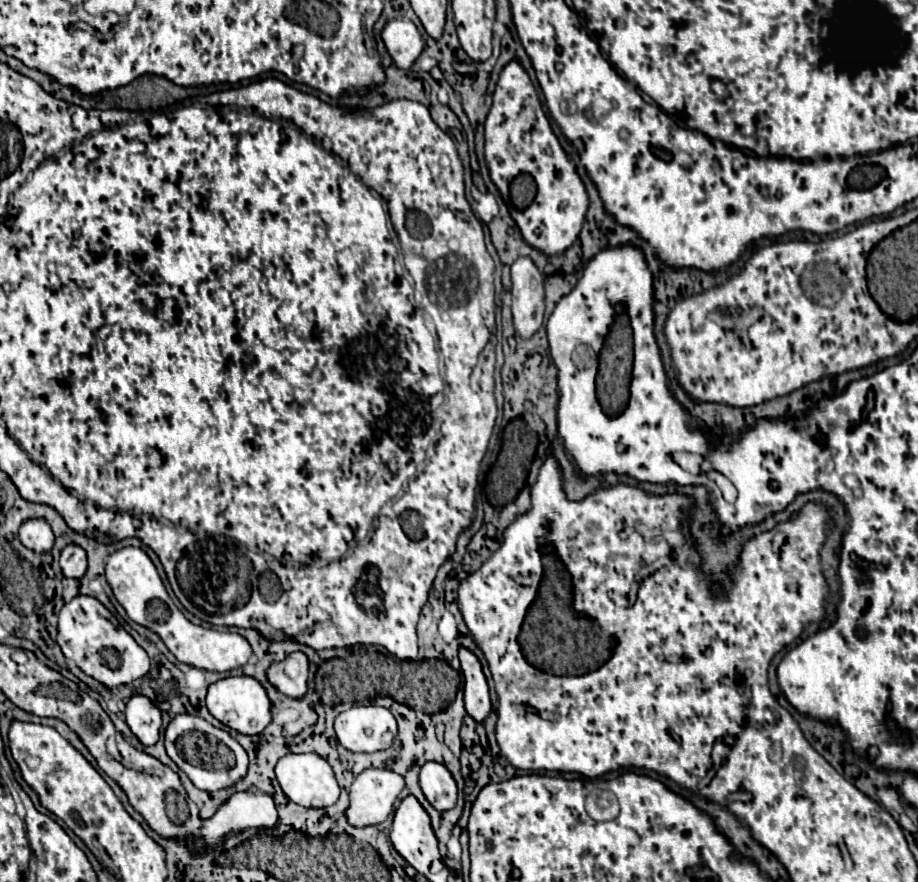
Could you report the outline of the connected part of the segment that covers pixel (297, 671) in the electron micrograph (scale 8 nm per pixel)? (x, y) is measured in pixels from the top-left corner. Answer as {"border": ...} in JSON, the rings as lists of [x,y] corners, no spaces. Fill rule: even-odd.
{"border":[[[294,652],[286,660],[270,664],[266,676],[278,692],[302,700],[308,692],[308,658],[302,652]]]}

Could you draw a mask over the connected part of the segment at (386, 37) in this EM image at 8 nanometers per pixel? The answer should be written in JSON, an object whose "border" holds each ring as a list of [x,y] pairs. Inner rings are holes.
{"border":[[[390,20],[382,30],[384,46],[398,68],[408,70],[424,50],[424,40],[410,20]]]}

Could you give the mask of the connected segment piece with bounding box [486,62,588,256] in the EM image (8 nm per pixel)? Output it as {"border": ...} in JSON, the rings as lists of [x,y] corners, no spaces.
{"border":[[[510,62],[496,84],[494,104],[486,118],[486,164],[492,168],[508,166],[508,174],[496,178],[500,188],[502,182],[512,182],[518,174],[530,174],[534,178],[538,196],[530,208],[516,210],[510,206],[510,214],[528,246],[546,256],[556,256],[576,242],[588,210],[588,194],[574,164],[554,136],[528,74],[518,62]]]}

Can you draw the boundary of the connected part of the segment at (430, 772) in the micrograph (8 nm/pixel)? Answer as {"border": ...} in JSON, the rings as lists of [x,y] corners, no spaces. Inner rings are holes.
{"border":[[[426,762],[420,770],[420,786],[436,810],[450,810],[456,804],[456,782],[444,764]]]}

